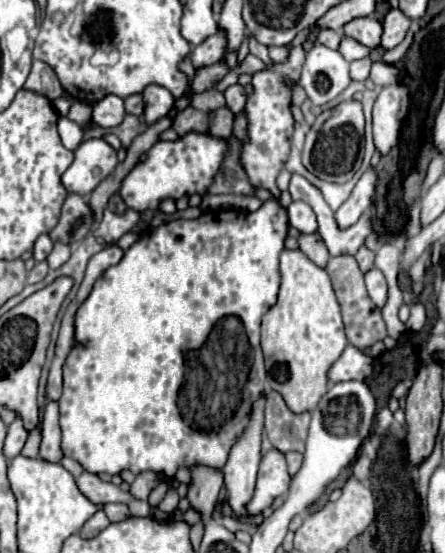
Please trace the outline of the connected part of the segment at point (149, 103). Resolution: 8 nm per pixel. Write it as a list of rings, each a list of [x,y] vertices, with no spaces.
[[[148,85],[142,91],[142,97],[144,97],[144,121],[146,121],[146,125],[154,125],[162,117],[166,117],[174,109],[174,103],[176,103],[172,93],[160,85]]]

